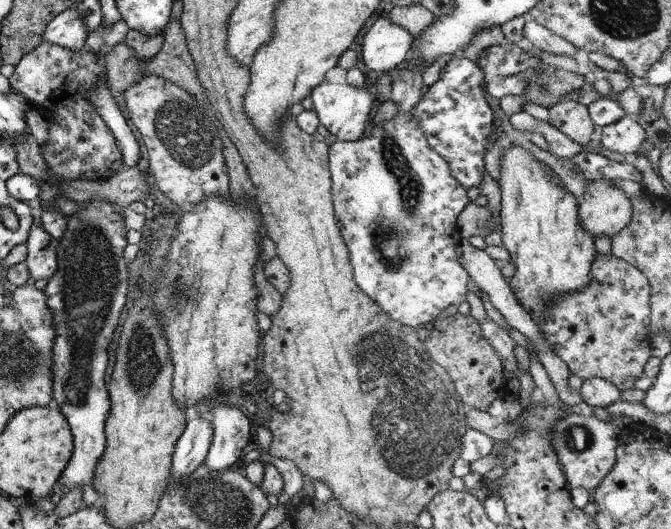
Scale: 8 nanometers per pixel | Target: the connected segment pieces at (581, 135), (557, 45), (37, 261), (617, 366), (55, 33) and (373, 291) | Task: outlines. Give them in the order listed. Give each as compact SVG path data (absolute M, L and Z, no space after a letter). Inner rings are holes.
M561 100L554 104L549 112L548 124L557 128L580 146L587 146L597 136L598 130L589 116L587 106L570 100Z
M530 19L525 23L522 31L523 37L527 38L532 44L544 52L556 55L572 56L576 48L562 36L555 35L548 28L541 26L536 20Z
M32 226L29 233L26 265L29 276L35 281L50 279L57 270L57 247L59 240L49 236L42 227Z
M615 255L597 258L592 266L592 281L587 288L567 292L556 301L545 305L545 316L538 322L546 343L553 352L568 366L571 374L577 374L582 380L599 377L612 382L620 392L636 388L636 380L643 376L644 365L652 357L649 328L650 286L649 281L632 264Z
M76 6L56 16L43 33L43 41L60 46L71 52L82 51L88 36L86 24L77 14Z
M412 112L407 116L395 116L392 120L384 122L382 126L375 127L372 131L370 129L371 126L368 126L366 130L367 136L364 136L357 142L339 142L333 146L333 149L330 149L333 150L333 156L330 158L329 164L332 182L331 196L335 218L348 250L356 285L372 301L375 301L390 319L414 329L432 322L439 314L442 315L442 311L446 310L450 305L460 305L466 301L469 275L458 262L457 248L462 237L457 228L457 219L460 212L463 212L464 208L467 208L471 201L467 196L467 191L460 187L460 184L452 177L448 164L442 159L442 156L439 156L432 148L428 147L426 138L419 128L419 121L413 116Z

